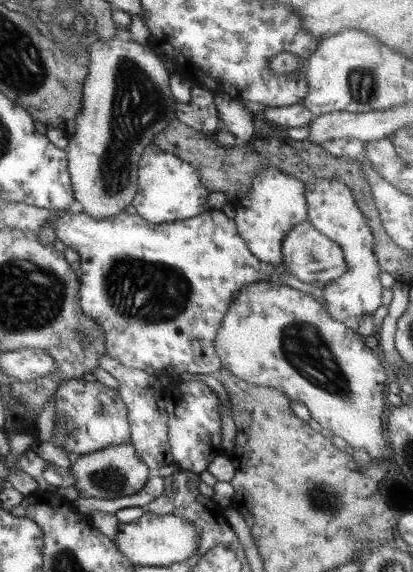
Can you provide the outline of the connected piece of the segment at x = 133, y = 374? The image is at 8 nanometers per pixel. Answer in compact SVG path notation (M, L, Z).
M104 353L99 359L100 366L110 372L119 384L118 394L128 410L130 424L130 443L135 447L137 456L151 471L159 470L169 459L167 412L157 405L159 387L155 379L145 371L125 366Z

